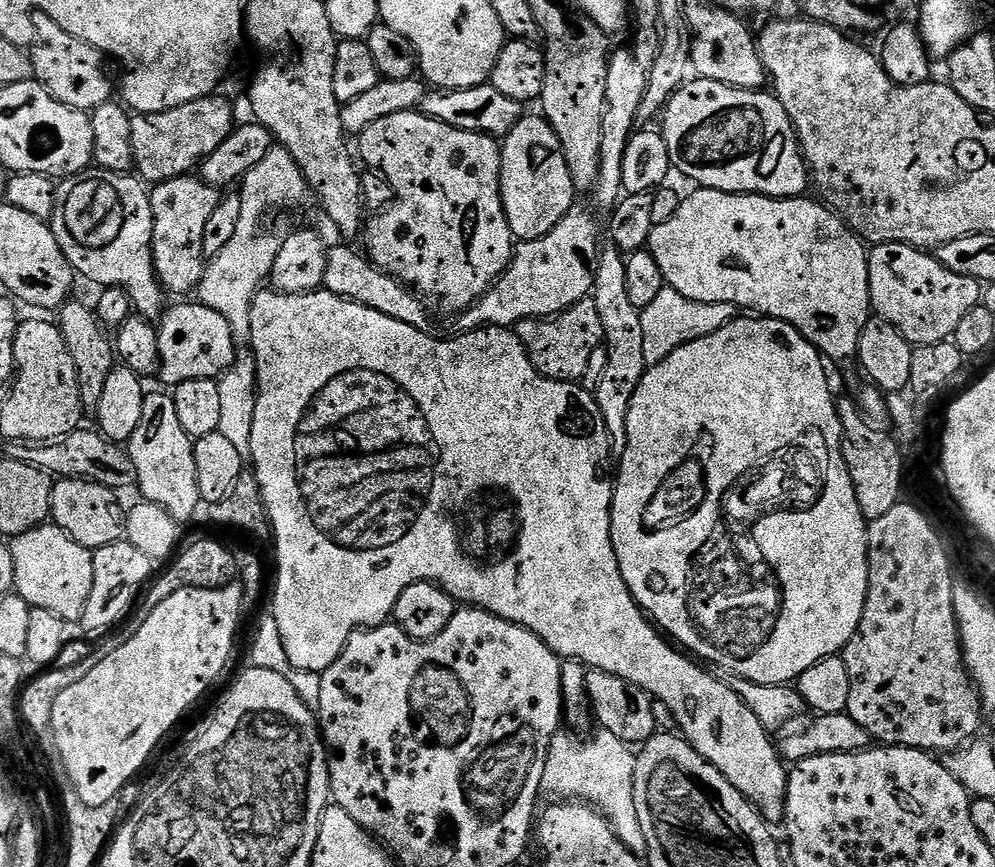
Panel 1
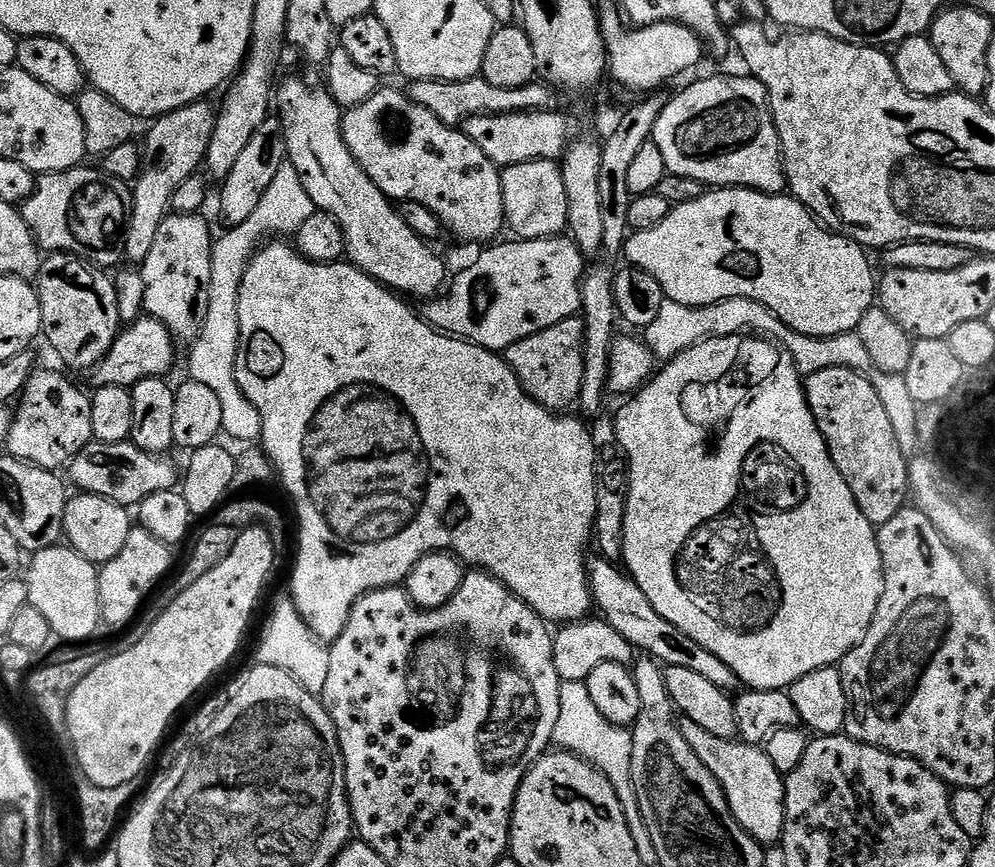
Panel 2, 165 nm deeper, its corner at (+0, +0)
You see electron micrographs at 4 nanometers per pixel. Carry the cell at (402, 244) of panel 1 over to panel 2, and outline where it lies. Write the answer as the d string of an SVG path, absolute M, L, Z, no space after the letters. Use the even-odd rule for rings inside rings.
M381 87L380 91L375 92L370 98L366 98L366 102L362 102L362 106L347 109L343 113L342 123L344 125L344 141L350 150L350 154L354 154L354 158L362 166L362 170L366 170L366 174L371 178L379 188L386 193L395 194L401 192L401 197L417 200L422 202L438 217L441 224L449 233L453 232L460 240L488 240L484 242L492 242L497 239L496 236L500 231L505 231L506 221L504 219L504 203L502 202L502 182L500 181L501 169L490 162L490 158L486 158L486 154L479 148L473 140L468 137L459 127L451 124L444 124L438 118L434 118L434 114L430 114L430 110L426 110L426 106L418 106L418 102L414 102L408 97L407 91L396 88Z

